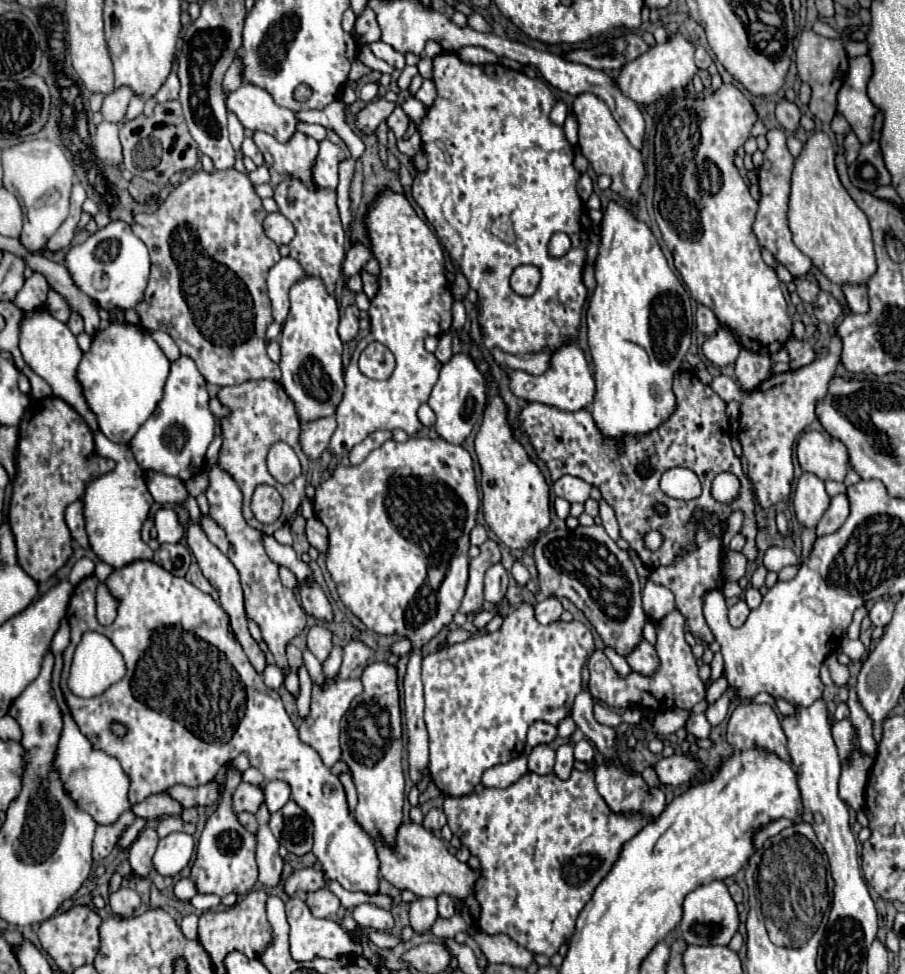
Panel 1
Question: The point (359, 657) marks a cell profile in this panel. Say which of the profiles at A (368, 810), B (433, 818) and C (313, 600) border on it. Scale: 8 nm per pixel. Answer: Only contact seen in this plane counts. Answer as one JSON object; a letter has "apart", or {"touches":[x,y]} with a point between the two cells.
{"A":{"touches":[364,669]},"B":"apart","C":"apart"}

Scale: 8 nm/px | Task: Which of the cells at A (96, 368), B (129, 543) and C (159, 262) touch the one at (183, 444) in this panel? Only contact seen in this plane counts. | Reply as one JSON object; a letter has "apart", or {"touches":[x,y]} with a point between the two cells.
{"A":{"touches":[155,406]},"B":{"touches":[135,458]},"C":{"touches":[196,365]}}

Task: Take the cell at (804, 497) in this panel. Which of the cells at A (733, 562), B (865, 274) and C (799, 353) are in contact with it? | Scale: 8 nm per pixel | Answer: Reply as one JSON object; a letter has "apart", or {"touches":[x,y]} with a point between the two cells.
{"A":"apart","B":"apart","C":"apart"}

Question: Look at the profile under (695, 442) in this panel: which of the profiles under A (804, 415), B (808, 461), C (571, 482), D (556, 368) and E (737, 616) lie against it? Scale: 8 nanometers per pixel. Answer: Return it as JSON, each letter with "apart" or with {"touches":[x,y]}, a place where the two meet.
{"A":{"touches":[747,476]},"B":"apart","C":{"touches":[574,476]},"D":{"touches":[555,406]},"E":"apart"}

